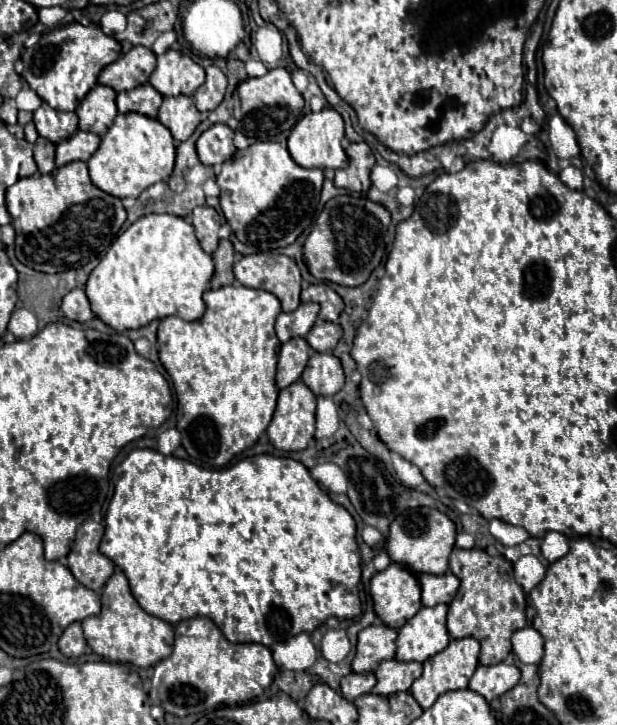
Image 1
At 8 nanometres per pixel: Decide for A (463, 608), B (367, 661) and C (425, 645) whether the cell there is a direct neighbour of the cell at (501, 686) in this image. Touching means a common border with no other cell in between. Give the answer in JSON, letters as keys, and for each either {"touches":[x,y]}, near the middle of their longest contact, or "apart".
{"A":{"touches":[492,664]},"B":"apart","C":"apart"}

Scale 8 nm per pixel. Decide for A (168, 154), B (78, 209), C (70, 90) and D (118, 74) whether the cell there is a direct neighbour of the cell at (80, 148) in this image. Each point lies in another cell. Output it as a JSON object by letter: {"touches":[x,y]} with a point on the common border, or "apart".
{"A":{"touches":[95,151]},"B":{"touches":[72,161]},"C":"apart","D":"apart"}

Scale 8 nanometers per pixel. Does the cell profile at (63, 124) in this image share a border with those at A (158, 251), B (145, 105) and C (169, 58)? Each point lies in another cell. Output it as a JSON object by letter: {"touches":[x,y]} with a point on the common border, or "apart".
{"A":"apart","B":"apart","C":"apart"}

